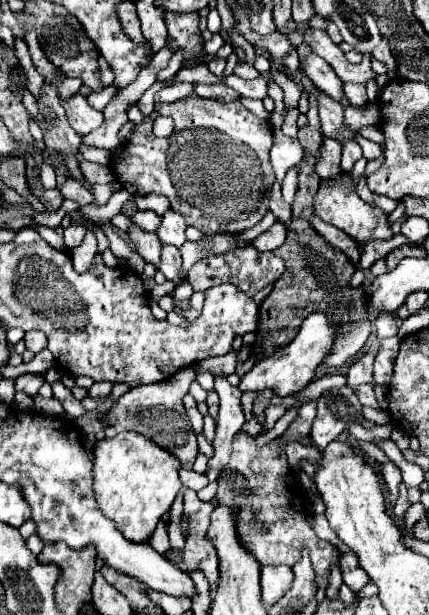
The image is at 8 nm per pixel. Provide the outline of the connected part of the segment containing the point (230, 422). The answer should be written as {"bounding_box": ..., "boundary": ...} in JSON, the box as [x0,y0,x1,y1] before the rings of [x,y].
{"bounding_box":[207,374,245,482],"boundary":[[[225,374],[215,376],[215,392],[219,394],[221,404],[219,404],[219,418],[217,418],[217,434],[213,440],[215,454],[209,460],[209,470],[207,470],[209,482],[217,480],[221,466],[229,462],[233,434],[237,434],[237,430],[241,430],[245,422],[245,416],[241,410],[241,390],[231,386]]]}

